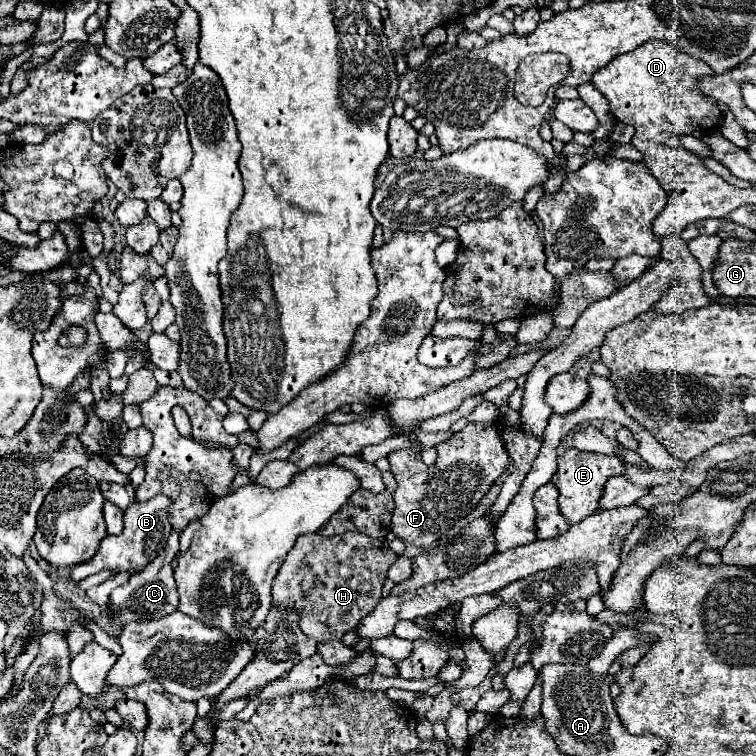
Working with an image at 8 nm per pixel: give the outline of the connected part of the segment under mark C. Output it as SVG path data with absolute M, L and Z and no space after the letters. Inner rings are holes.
M171 532L163 552L159 552L159 556L145 570L141 570L139 574L133 574L127 584L123 584L111 592L109 606L105 606L105 608L107 608L107 616L111 618L113 628L123 628L129 622L137 622L137 620L163 618L177 610L179 592L177 592L173 568L171 568L171 560L175 558L177 550L179 550L179 532Z

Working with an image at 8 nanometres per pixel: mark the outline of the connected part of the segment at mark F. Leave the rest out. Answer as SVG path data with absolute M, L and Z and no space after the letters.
M501 420L469 422L461 432L453 434L447 442L441 442L435 446L437 462L433 466L425 466L419 450L401 448L401 450L391 452L387 458L391 464L391 472L395 474L395 480L397 480L397 490L393 494L393 498L395 498L393 524L391 524L393 534L399 540L403 540L405 544L413 544L413 546L419 546L425 550L433 542L437 542L449 528L453 528L461 518L465 518L479 504L479 500L491 490L495 480L507 470L507 466L511 462L501 432L503 432Z

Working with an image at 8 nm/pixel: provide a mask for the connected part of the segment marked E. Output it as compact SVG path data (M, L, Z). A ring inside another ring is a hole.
M569 448L559 456L559 468L553 474L553 484L559 490L559 510L569 520L569 524L575 524L585 516L593 514L595 510L599 510L597 500L607 478L617 474L623 474L623 462L619 456L581 452L577 448Z

